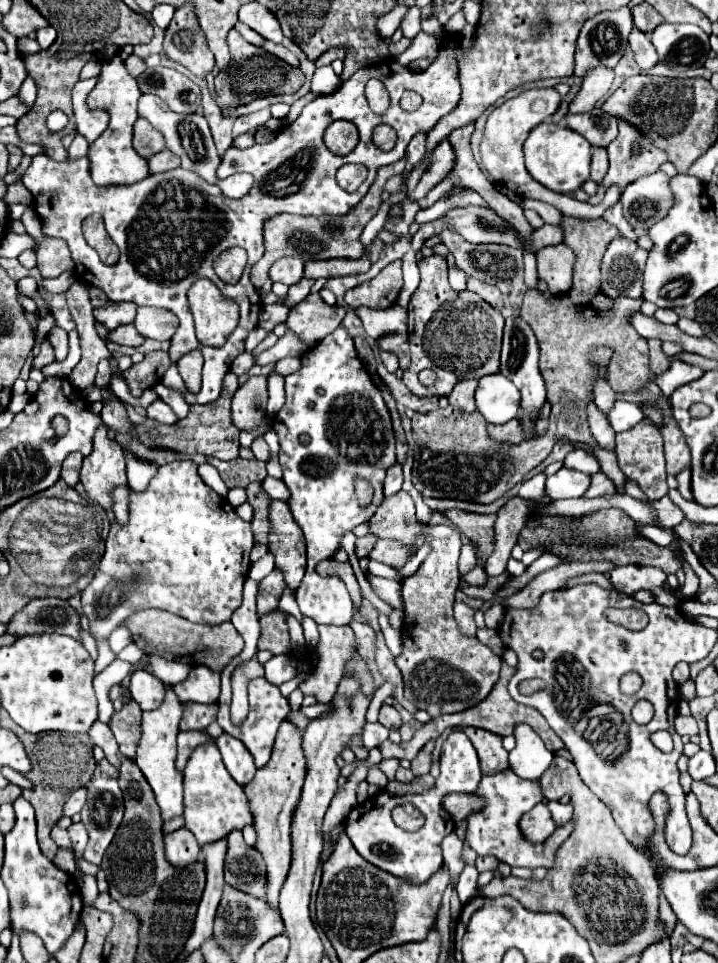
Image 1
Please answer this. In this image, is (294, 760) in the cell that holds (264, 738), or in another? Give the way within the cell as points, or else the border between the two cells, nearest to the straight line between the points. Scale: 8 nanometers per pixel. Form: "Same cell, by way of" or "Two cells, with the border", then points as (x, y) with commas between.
Two cells, with the border (257, 768), (262, 768), (262, 766), (265, 766), (270, 761), (280, 724), (285, 719), (287, 719)

